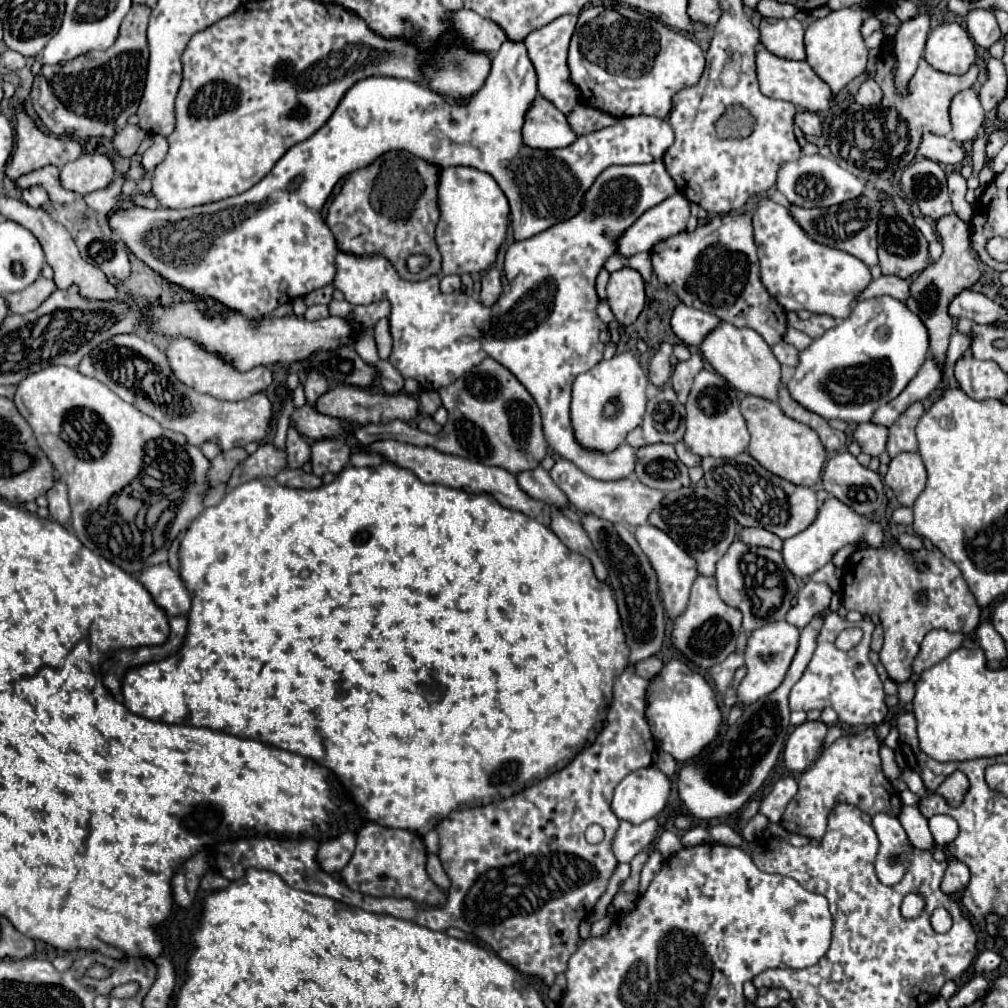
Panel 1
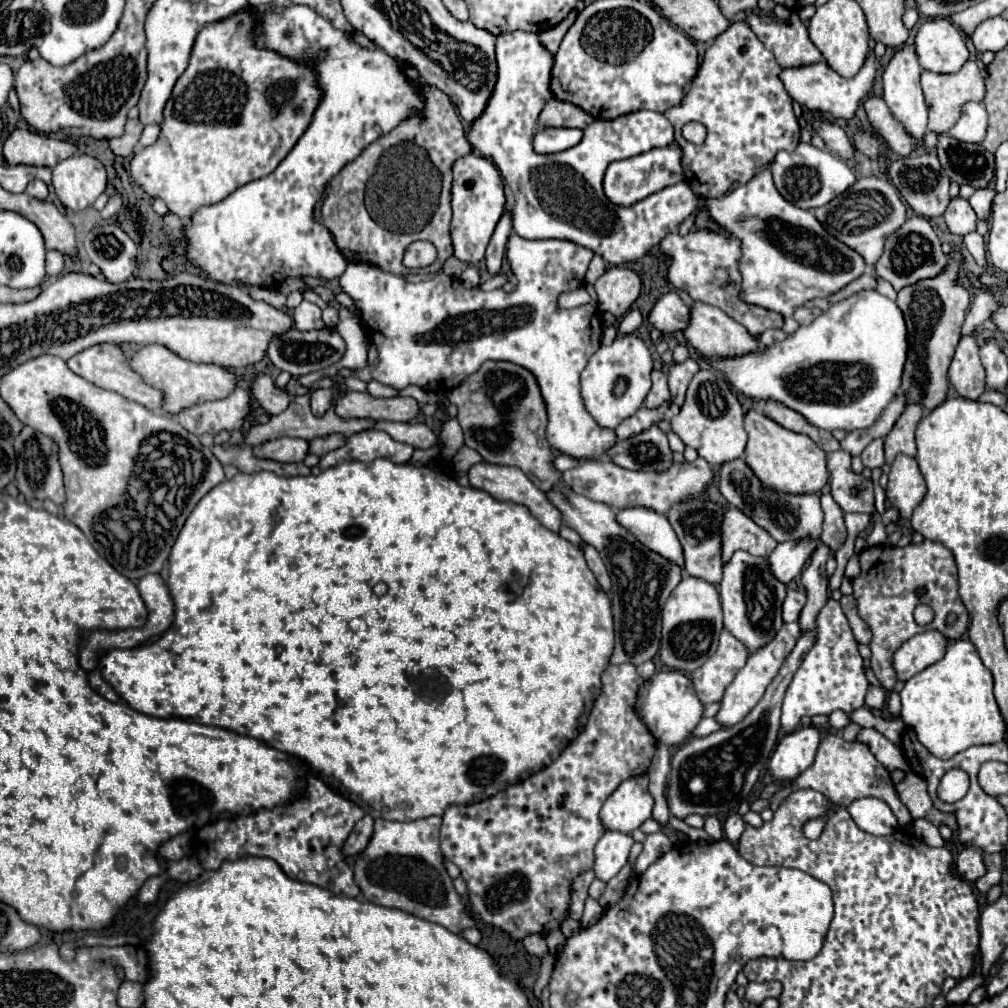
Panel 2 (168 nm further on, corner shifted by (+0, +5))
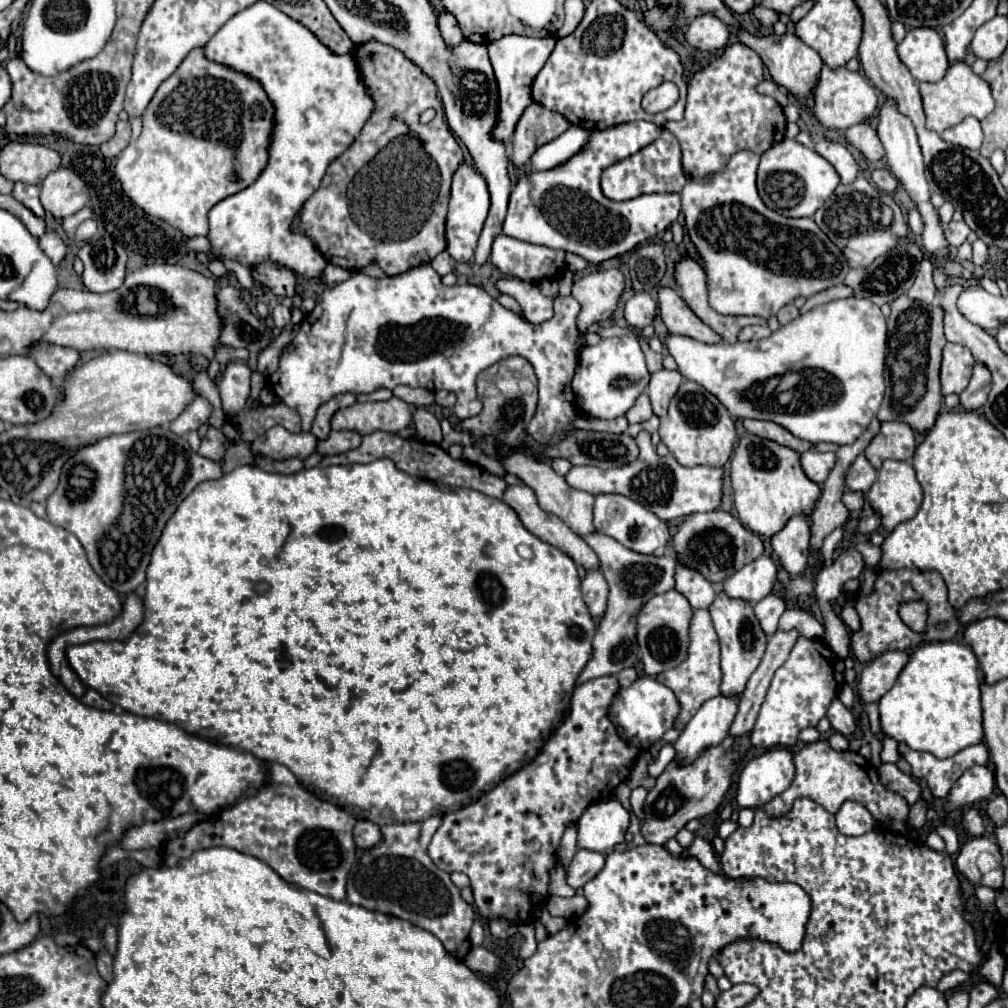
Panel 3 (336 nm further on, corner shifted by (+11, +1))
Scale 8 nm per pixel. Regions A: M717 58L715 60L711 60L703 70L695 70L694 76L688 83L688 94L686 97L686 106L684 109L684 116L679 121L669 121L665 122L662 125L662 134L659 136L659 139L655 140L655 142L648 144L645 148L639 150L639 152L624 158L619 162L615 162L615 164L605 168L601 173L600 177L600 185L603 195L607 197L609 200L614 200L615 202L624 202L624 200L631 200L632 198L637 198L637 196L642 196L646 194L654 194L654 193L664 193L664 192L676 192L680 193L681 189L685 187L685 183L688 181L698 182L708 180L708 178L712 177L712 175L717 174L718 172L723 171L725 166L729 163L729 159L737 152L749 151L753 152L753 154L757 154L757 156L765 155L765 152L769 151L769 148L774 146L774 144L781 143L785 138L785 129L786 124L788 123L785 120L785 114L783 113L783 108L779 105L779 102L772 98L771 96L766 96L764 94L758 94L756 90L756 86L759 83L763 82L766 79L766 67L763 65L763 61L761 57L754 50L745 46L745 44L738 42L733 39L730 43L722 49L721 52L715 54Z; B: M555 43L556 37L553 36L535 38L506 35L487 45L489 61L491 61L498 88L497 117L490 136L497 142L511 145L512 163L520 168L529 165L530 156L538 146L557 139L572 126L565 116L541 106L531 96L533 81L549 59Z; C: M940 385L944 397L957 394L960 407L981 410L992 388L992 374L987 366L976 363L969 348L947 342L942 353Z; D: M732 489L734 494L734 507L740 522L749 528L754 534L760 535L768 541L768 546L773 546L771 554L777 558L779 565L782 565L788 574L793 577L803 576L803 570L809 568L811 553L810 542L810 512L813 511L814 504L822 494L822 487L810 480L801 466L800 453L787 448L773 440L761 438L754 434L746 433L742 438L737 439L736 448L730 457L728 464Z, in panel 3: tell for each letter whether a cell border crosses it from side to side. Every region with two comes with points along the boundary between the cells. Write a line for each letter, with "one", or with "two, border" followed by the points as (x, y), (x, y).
A: two, border (662, 129), (666, 129), (679, 144), (682, 171), (688, 180)
B: two, border (534, 101), (520, 116), (514, 127), (510, 144)
C: two, border (976, 363), (971, 368), (971, 375), (967, 385), (959, 395)
D: two, border (806, 517), (803, 512), (794, 513), (781, 529), (767, 540)

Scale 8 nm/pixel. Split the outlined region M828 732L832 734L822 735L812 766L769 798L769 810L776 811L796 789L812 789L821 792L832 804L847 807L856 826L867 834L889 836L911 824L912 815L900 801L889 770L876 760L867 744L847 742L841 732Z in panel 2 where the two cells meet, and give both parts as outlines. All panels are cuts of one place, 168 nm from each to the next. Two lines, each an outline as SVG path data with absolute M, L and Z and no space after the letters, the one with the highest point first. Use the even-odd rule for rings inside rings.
M828 732L832 734L828 734L828 736L826 736L826 734L822 735L821 742L818 746L812 766L807 768L806 771L802 772L802 774L792 780L792 782L782 786L781 789L778 789L778 791L776 791L774 795L769 798L769 810L776 811L784 799L788 798L791 792L796 791L796 789L812 789L816 790L817 792L821 792L826 799L831 800L832 804L845 807L850 806L854 800L858 800L860 798L878 798L883 800L885 804L888 804L888 807L890 810L892 810L894 816L896 816L900 828L905 828L907 824L911 824L913 822L912 815L908 811L908 808L906 808L906 806L902 804L902 801L900 801L895 784L892 782L889 770L887 770L884 765L880 764L880 761L876 760L874 754L872 754L867 744L862 744L860 741L847 742L844 740L841 732Z
M864 797L847 806L848 813L860 830L873 836L889 836L898 832L899 822L883 800Z

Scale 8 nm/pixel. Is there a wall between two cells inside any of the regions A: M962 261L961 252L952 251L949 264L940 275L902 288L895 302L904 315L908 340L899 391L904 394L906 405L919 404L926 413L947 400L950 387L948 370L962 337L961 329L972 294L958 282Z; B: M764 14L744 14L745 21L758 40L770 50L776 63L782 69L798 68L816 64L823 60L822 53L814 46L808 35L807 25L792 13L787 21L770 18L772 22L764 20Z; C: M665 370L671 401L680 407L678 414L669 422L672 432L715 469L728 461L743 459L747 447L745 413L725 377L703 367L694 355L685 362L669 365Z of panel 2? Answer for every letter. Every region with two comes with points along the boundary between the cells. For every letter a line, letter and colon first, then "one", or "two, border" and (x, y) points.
A: one
B: one
C: two, border (703, 367), (689, 381), (683, 404), (680, 407)

